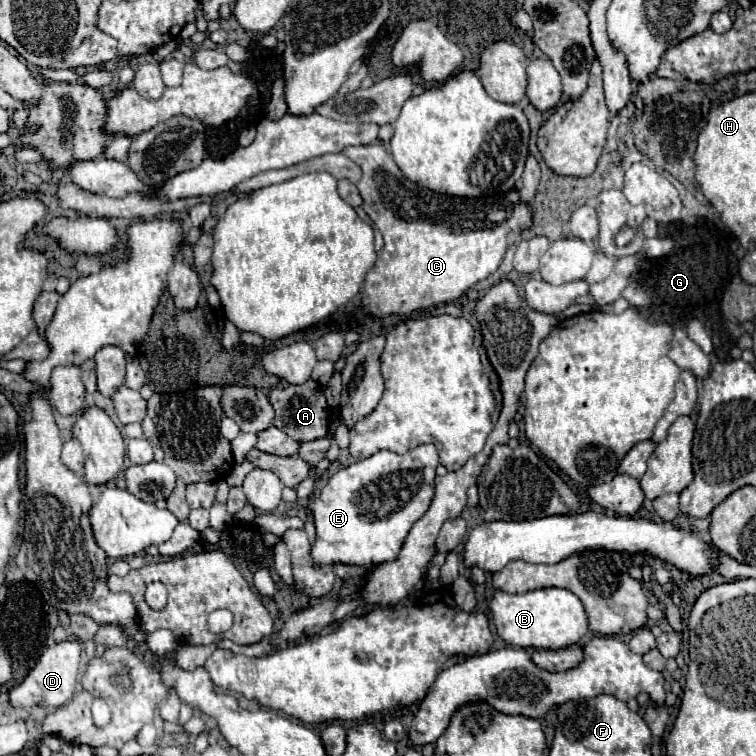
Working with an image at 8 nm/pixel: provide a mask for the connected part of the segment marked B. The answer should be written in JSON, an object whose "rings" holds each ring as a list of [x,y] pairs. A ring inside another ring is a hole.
{"rings":[[[541,588],[523,594],[509,594],[497,590],[489,606],[493,612],[497,634],[505,642],[519,648],[559,650],[577,644],[589,632],[587,614],[581,600],[565,588]]]}

